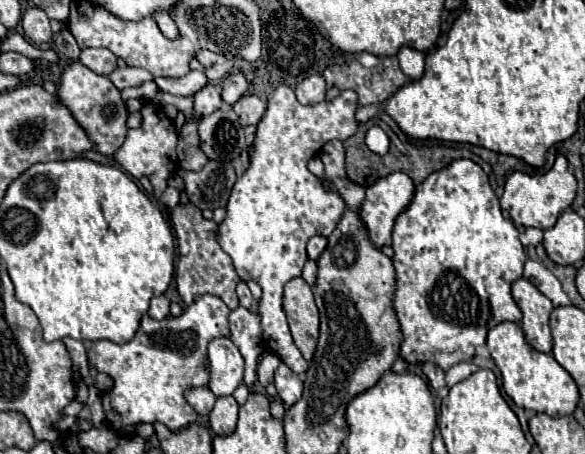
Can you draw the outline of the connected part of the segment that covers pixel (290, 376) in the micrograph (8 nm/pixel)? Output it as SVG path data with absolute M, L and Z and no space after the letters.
M279 364L273 382L275 382L275 388L277 388L281 400L285 402L285 408L293 406L301 398L303 382L301 382L301 378L297 374L293 374L293 370L289 370L289 366Z

